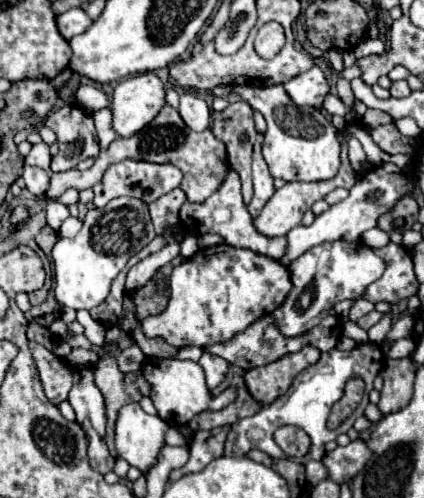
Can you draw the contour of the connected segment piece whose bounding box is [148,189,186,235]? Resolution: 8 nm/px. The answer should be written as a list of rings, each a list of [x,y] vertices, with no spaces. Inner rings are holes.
[[[174,189],[174,191],[162,195],[160,199],[156,199],[154,203],[148,205],[152,223],[154,223],[154,229],[156,229],[158,235],[164,231],[164,227],[168,227],[168,225],[178,221],[178,211],[180,211],[184,201],[186,201],[184,191],[182,189]]]

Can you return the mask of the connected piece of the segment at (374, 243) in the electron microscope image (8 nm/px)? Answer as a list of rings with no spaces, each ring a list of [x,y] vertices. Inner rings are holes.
[[[378,227],[364,231],[362,241],[364,241],[368,247],[372,247],[372,249],[374,249],[374,247],[384,247],[384,245],[388,245],[388,243],[390,243],[388,233],[384,233],[384,231],[382,231],[382,229],[378,229]]]

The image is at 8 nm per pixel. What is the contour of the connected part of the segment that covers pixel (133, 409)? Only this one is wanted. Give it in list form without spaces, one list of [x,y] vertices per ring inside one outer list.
[[[128,403],[116,419],[116,451],[132,467],[146,473],[154,463],[168,425],[158,415],[148,415],[140,403]]]

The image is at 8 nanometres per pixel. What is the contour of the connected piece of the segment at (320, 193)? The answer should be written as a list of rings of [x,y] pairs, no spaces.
[[[342,147],[342,161],[344,161],[344,165],[340,167],[340,171],[338,171],[338,175],[334,179],[316,181],[316,183],[300,183],[300,181],[294,181],[294,183],[286,183],[282,189],[276,189],[276,193],[266,203],[266,207],[262,209],[262,213],[258,217],[254,217],[254,227],[262,235],[266,235],[266,237],[284,237],[292,227],[296,227],[296,225],[302,223],[302,217],[304,217],[306,209],[310,209],[318,199],[324,199],[336,187],[350,189],[356,183],[358,177],[356,177],[356,173],[354,173],[354,169],[352,169],[352,165],[348,161],[346,147]]]

